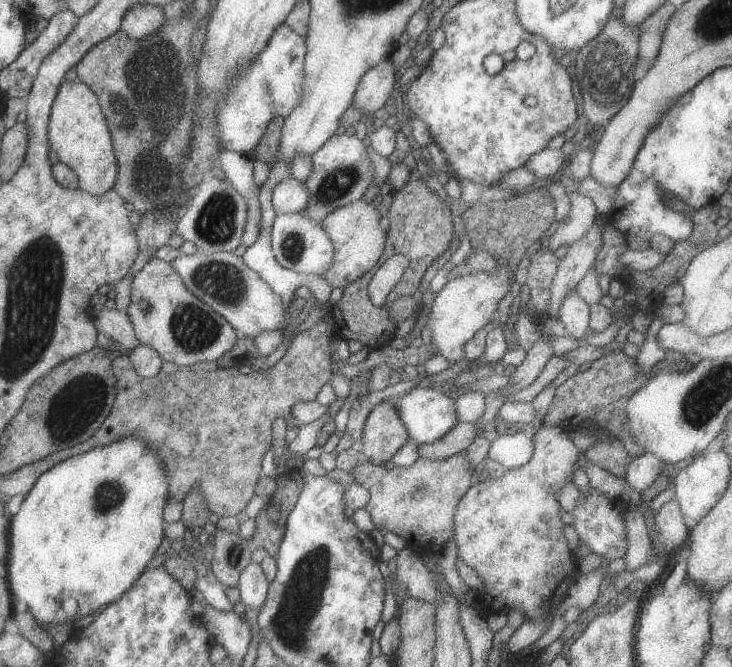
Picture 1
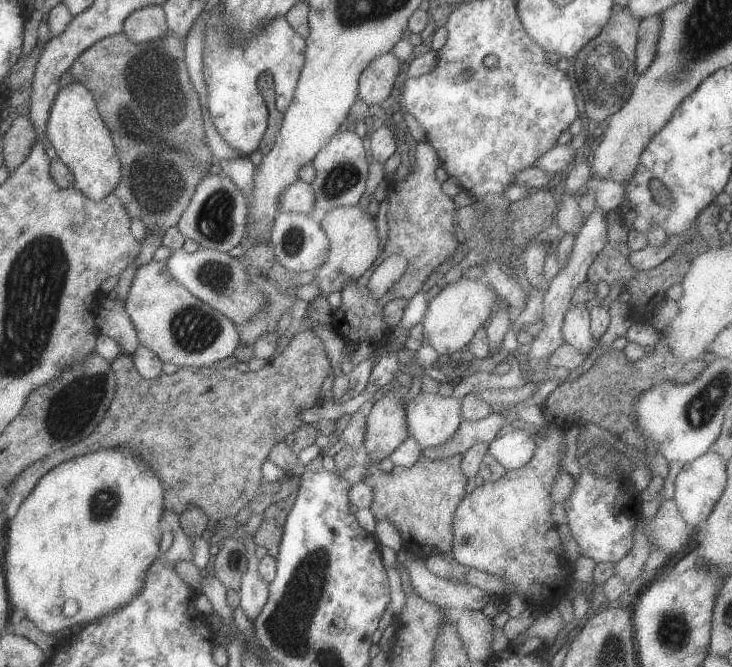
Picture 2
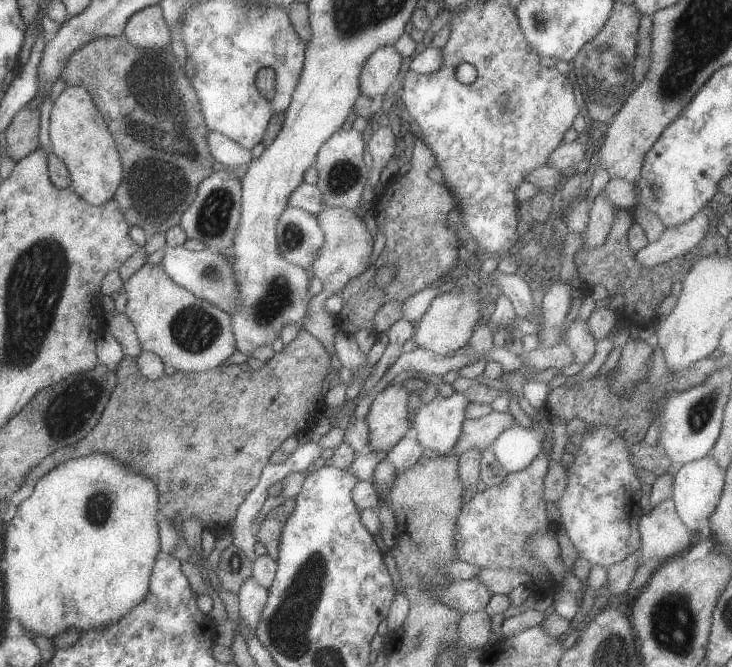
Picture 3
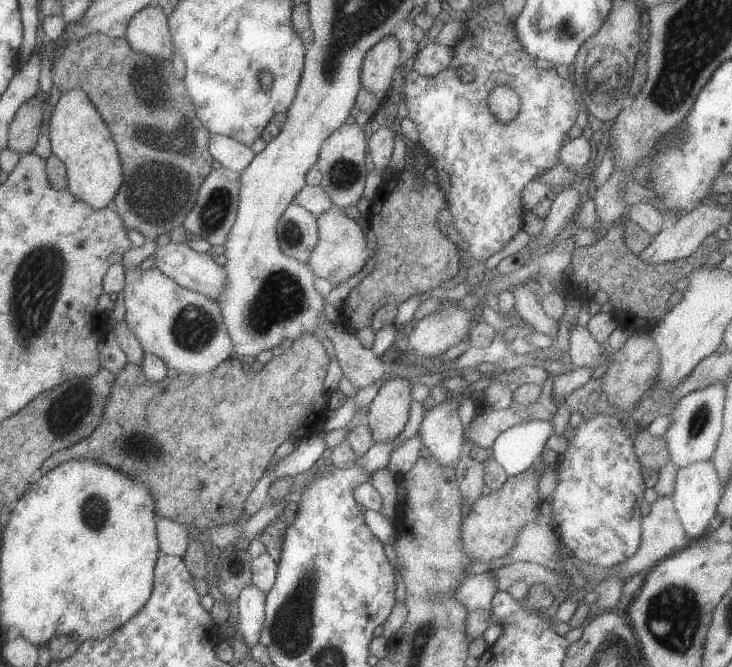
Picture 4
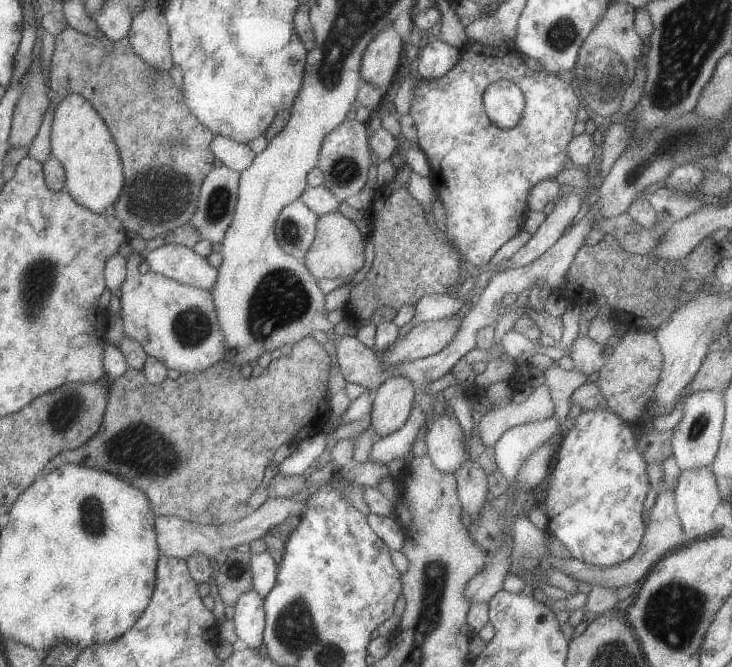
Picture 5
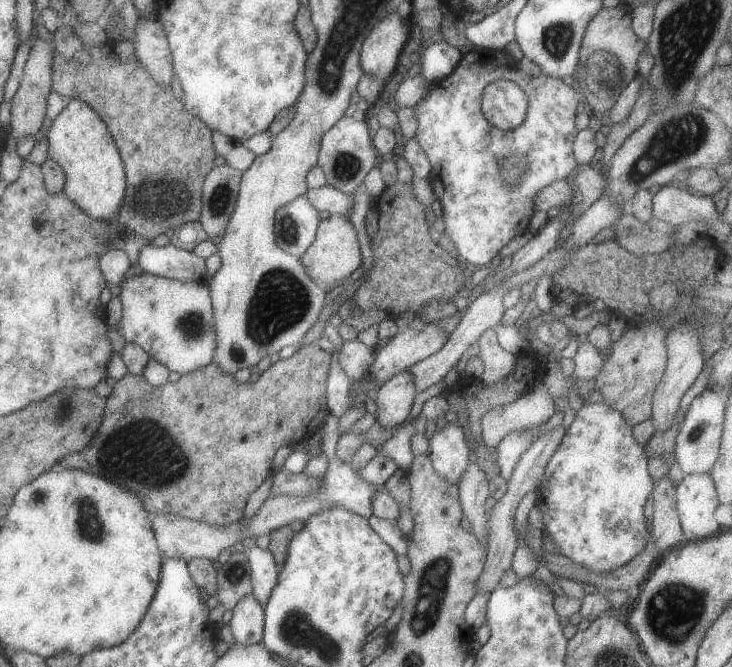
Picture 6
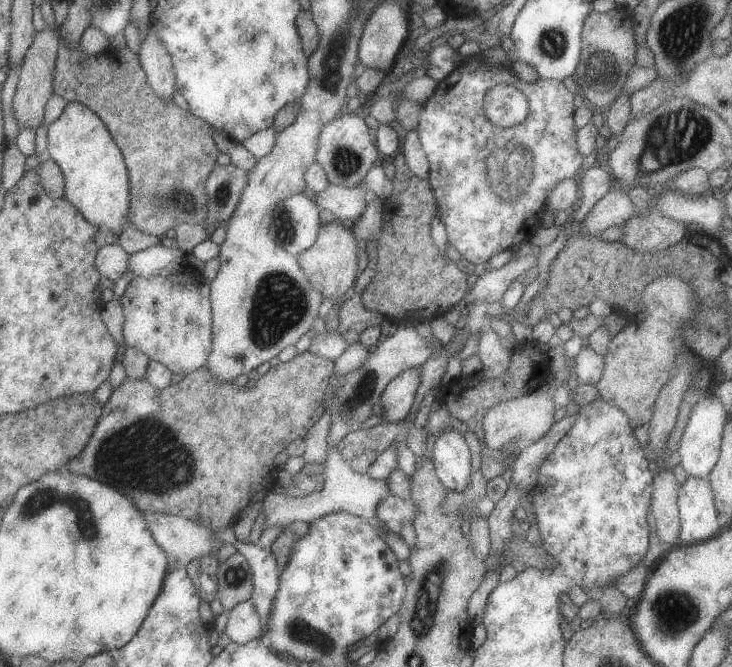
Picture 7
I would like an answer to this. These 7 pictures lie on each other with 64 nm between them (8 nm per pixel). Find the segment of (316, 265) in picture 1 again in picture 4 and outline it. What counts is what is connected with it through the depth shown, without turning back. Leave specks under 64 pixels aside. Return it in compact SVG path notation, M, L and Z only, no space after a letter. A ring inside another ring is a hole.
M293 202L280 217L277 233L280 248L286 256L308 263L319 241L317 215Z

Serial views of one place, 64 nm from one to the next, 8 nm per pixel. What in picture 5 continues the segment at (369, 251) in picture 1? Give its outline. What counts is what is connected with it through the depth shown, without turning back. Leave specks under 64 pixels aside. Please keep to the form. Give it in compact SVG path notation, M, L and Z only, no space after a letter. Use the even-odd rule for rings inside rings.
M339 210L322 215L317 220L317 235L304 261L316 280L342 278L356 274L364 266L364 238L351 219Z

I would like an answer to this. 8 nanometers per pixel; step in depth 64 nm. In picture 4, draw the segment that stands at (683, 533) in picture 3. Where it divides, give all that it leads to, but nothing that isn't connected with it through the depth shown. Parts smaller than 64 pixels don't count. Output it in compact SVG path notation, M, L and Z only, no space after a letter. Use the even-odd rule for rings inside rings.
M665 496L658 497L655 502L651 504L650 513L642 517L641 520L641 543L640 548L636 551L634 556L625 560L622 564L617 564L611 568L601 567L590 563L580 562L580 560L573 560L581 575L586 578L593 578L601 581L610 575L620 575L625 580L634 576L636 573L646 571L652 566L655 566L660 560L666 559L676 552L682 551L688 544L688 536L685 531L685 526L675 509L675 500L673 497Z

